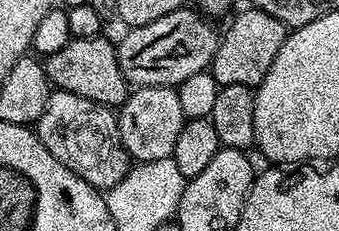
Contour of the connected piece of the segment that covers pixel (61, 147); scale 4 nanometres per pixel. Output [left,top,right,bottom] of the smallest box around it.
[33,89,129,191]

